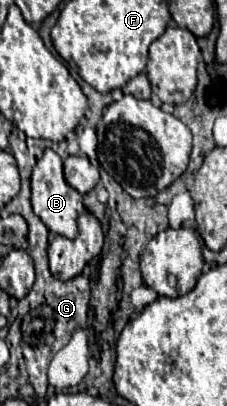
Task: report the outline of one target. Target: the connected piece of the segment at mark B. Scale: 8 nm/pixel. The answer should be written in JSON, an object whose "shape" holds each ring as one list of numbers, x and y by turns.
{"shape":[[51,148,45,150,43,158,37,160,35,168,33,168,33,176,31,176,31,206,33,212,43,220,43,224,65,238,75,238,77,236,77,210,85,210,83,208,83,198,81,194,71,188,65,178,63,178,63,160,59,158,57,152,53,152]]}

